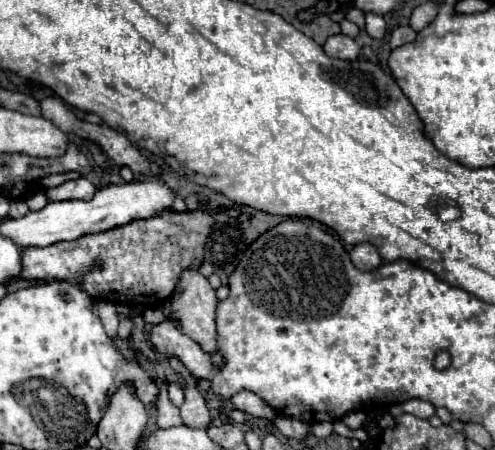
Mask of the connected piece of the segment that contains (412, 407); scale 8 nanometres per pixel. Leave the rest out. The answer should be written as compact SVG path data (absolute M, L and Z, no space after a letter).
M414 398L414 400L402 402L402 404L400 404L400 410L402 410L402 412L410 412L410 414L414 414L414 416L418 416L418 418L430 418L430 416L434 416L436 406L430 404L430 402L424 402L424 400Z

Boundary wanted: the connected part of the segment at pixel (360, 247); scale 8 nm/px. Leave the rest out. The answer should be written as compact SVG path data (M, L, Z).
M368 242L356 244L350 250L350 258L352 258L352 262L354 262L354 266L358 270L374 270L376 266L382 264L382 258L380 258L378 250L372 244L368 244Z

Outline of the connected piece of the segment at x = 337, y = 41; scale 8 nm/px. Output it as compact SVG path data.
M344 34L330 36L328 42L324 44L324 52L332 58L344 58L344 60L356 60L360 54L360 46Z

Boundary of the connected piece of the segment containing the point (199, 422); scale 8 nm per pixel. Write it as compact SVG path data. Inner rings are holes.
M170 356L168 360L170 360L170 366L184 378L184 384L186 384L186 402L180 406L182 422L190 428L208 428L211 418L205 416L205 413L210 412L198 390L198 382L192 378L192 374L184 368L184 364L176 356Z

